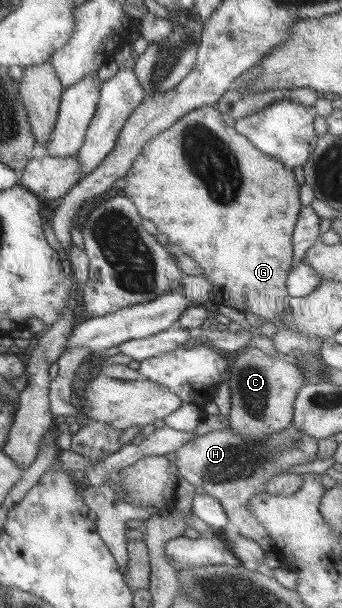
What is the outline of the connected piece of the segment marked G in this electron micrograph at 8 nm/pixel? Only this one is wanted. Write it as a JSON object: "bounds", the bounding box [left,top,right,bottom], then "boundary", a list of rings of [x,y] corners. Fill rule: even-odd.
{"bounds":[124,105,325,357],"boundary":[[[212,105],[203,106],[198,110],[188,112],[175,122],[171,128],[164,130],[155,138],[148,140],[141,151],[141,155],[133,161],[129,173],[124,178],[127,181],[127,186],[124,188],[125,194],[136,204],[142,218],[148,218],[153,221],[159,233],[167,234],[169,243],[179,246],[181,250],[185,251],[187,256],[190,256],[202,266],[201,275],[213,282],[213,288],[217,288],[215,292],[211,291],[210,302],[215,302],[215,296],[219,294],[219,296],[223,296],[221,298],[223,305],[234,308],[244,314],[248,312],[257,314],[257,316],[265,319],[264,325],[268,322],[275,324],[278,331],[271,339],[274,342],[277,352],[282,355],[297,355],[299,357],[303,355],[320,355],[320,346],[322,340],[325,338],[302,334],[302,332],[292,330],[290,326],[286,326],[282,322],[282,316],[287,312],[291,313],[291,307],[285,301],[285,297],[289,295],[286,287],[286,278],[291,270],[291,262],[293,262],[292,234],[302,207],[301,200],[299,199],[300,185],[295,179],[296,176],[293,170],[286,168],[279,160],[269,158],[267,154],[262,154],[258,148],[253,146],[251,141],[248,141],[247,138],[239,134],[233,127],[226,125],[223,122],[223,117],[221,117],[221,112],[217,111],[215,106]]]}

